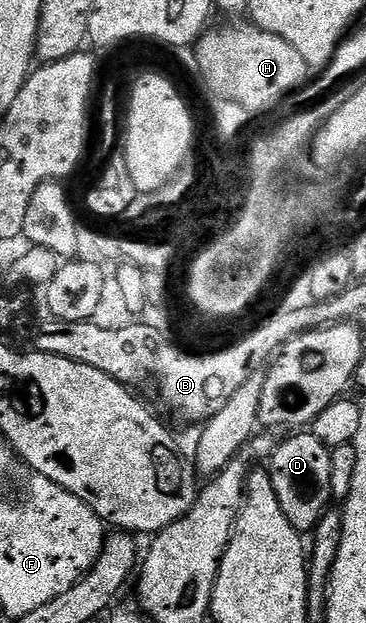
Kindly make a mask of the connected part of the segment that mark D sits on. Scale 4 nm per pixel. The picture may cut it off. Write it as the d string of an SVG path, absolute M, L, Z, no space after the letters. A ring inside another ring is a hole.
M299 431L288 441L280 440L269 454L269 472L273 491L277 491L277 503L285 511L285 519L301 535L314 530L323 514L332 508L331 496L331 450L318 441L310 431Z

